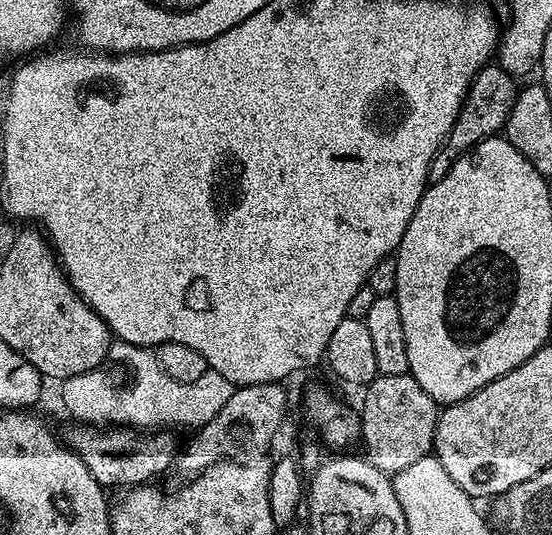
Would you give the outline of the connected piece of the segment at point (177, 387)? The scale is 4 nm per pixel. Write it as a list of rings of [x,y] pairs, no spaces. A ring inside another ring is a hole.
[[[111,344],[110,357],[114,359],[119,357],[120,360],[126,361],[127,367],[130,368],[130,386],[125,389],[124,386],[117,385],[105,373],[105,368],[102,367],[92,371],[84,371],[84,375],[72,375],[61,382],[63,407],[74,416],[75,422],[83,425],[95,427],[122,427],[127,425],[129,428],[139,431],[179,431],[178,429],[197,431],[218,414],[220,407],[224,407],[224,403],[228,403],[228,399],[232,399],[236,386],[228,379],[224,379],[224,375],[205,371],[206,373],[200,374],[195,381],[177,381],[176,378],[170,377],[168,370],[162,369],[162,365],[158,362],[158,357],[154,353],[157,352],[153,348],[141,345]]]

